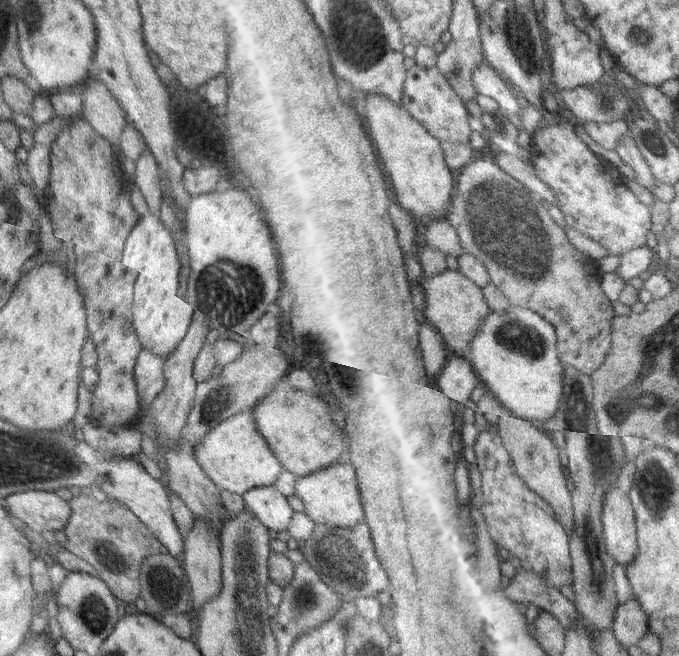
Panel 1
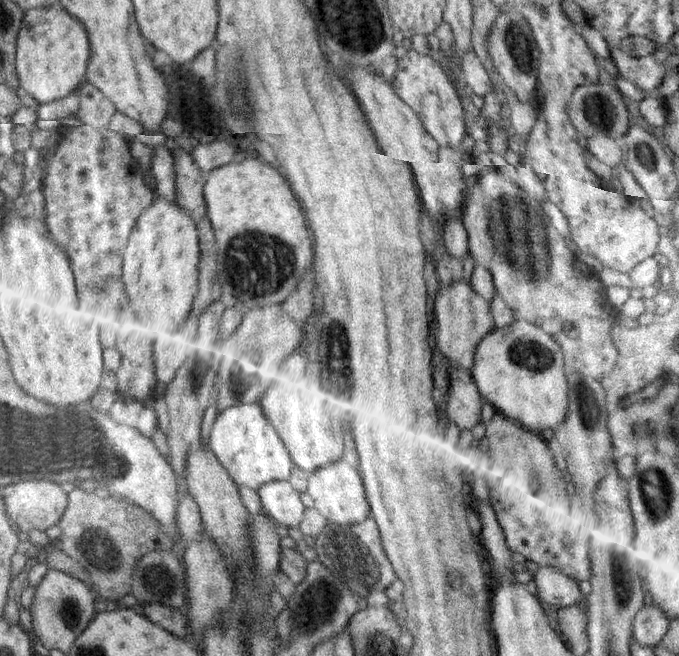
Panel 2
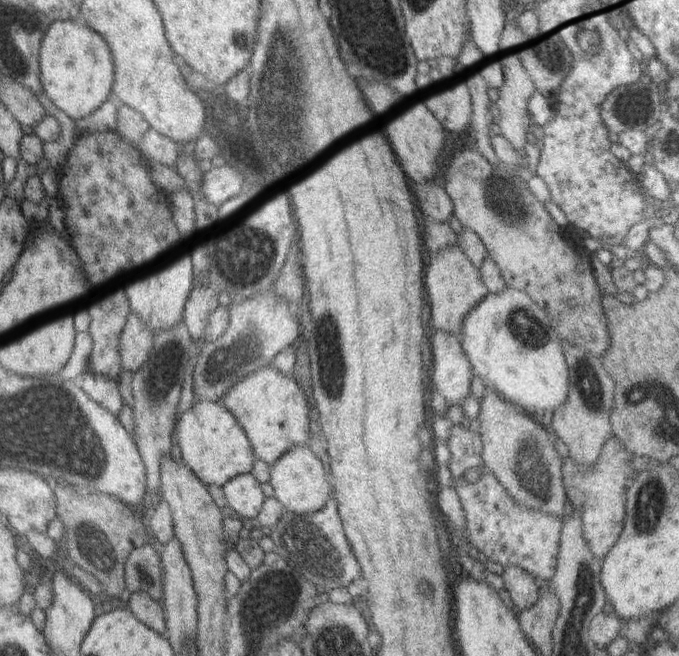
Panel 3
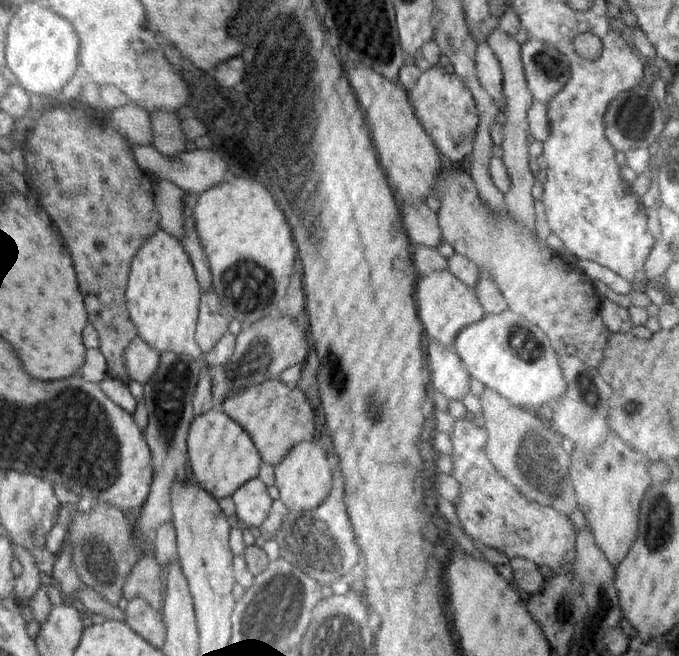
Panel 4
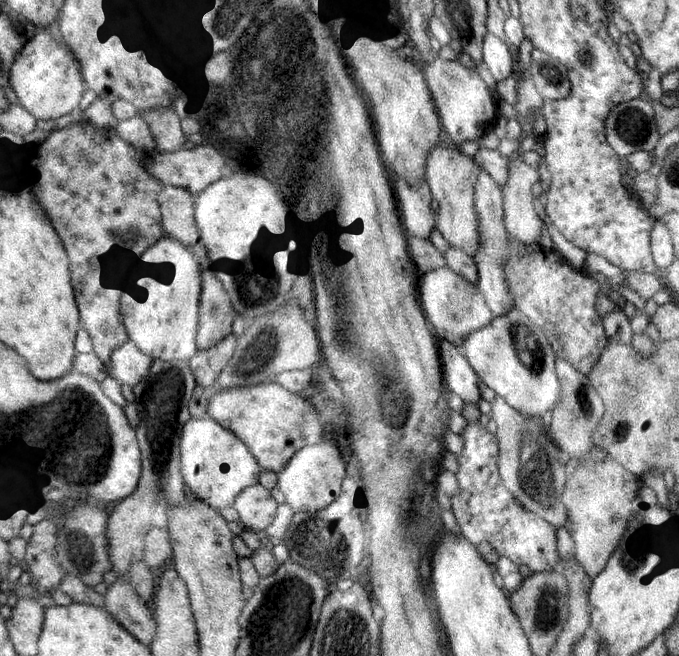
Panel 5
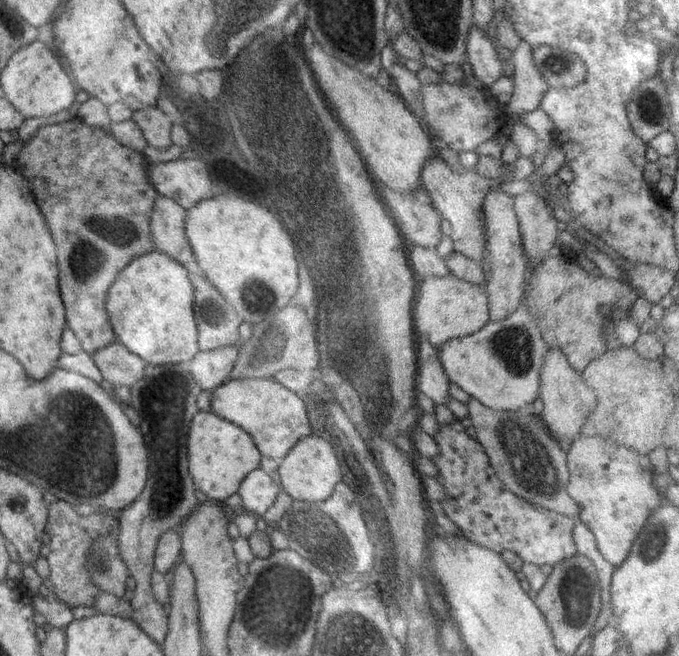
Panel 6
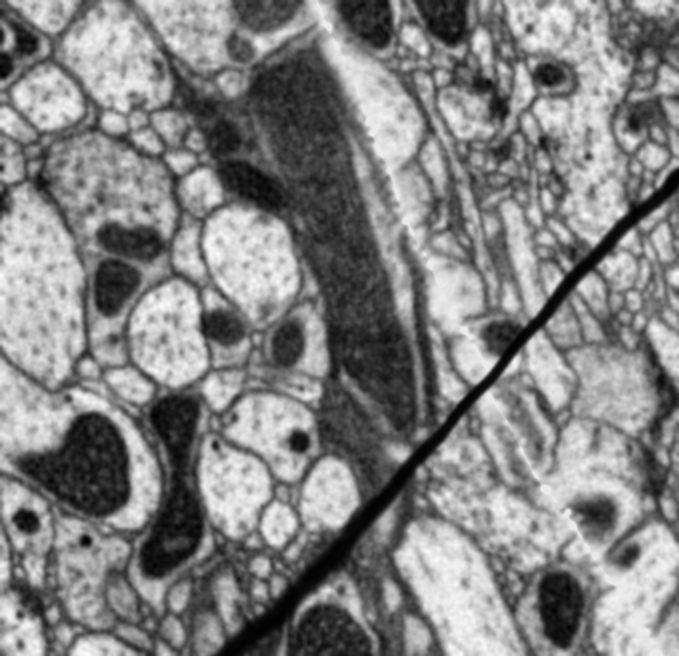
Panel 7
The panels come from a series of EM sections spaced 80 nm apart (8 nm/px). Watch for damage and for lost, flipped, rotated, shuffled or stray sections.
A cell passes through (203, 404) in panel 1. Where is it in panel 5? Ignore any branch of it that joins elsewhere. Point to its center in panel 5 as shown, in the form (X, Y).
(285, 340)

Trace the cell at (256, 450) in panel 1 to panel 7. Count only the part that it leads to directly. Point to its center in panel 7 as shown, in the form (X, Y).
(235, 484)

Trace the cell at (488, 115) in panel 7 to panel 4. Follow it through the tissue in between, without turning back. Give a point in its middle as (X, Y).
(443, 103)

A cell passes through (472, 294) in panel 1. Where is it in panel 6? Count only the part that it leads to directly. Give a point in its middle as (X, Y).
(448, 311)

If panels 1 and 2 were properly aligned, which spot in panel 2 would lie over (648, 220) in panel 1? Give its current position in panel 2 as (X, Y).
(655, 234)

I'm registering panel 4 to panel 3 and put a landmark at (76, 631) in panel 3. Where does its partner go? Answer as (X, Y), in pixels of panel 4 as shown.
(66, 640)

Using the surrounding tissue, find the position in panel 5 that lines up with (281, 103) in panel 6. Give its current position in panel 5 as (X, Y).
(293, 79)

